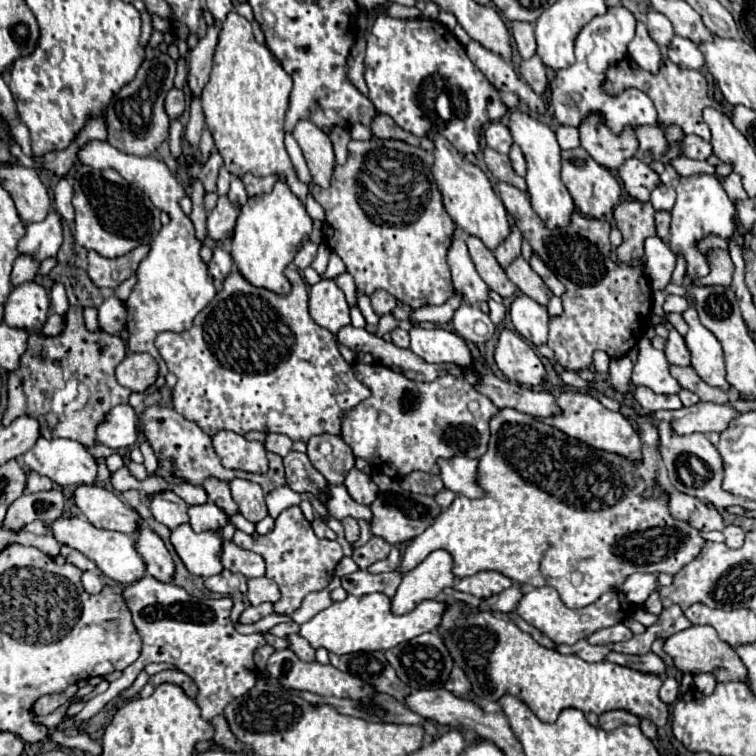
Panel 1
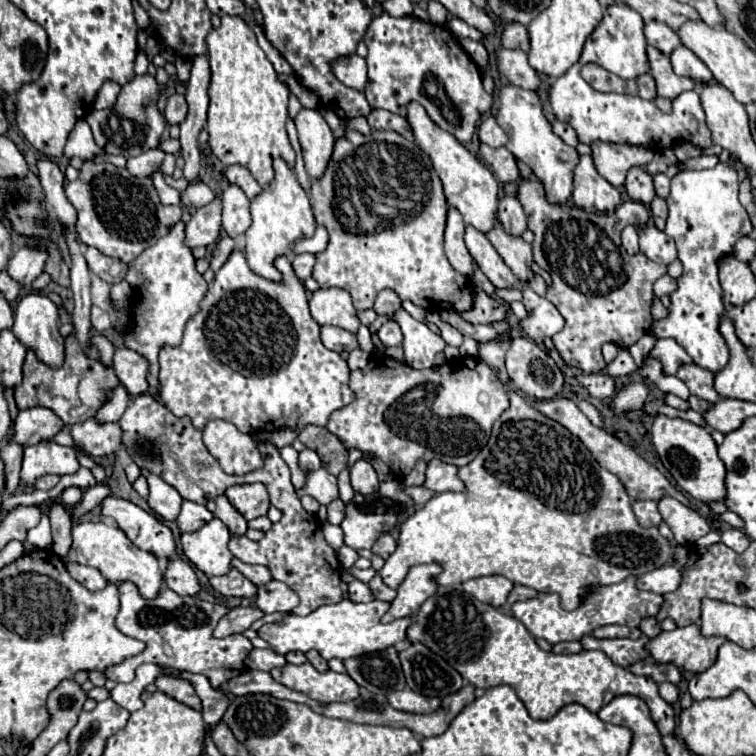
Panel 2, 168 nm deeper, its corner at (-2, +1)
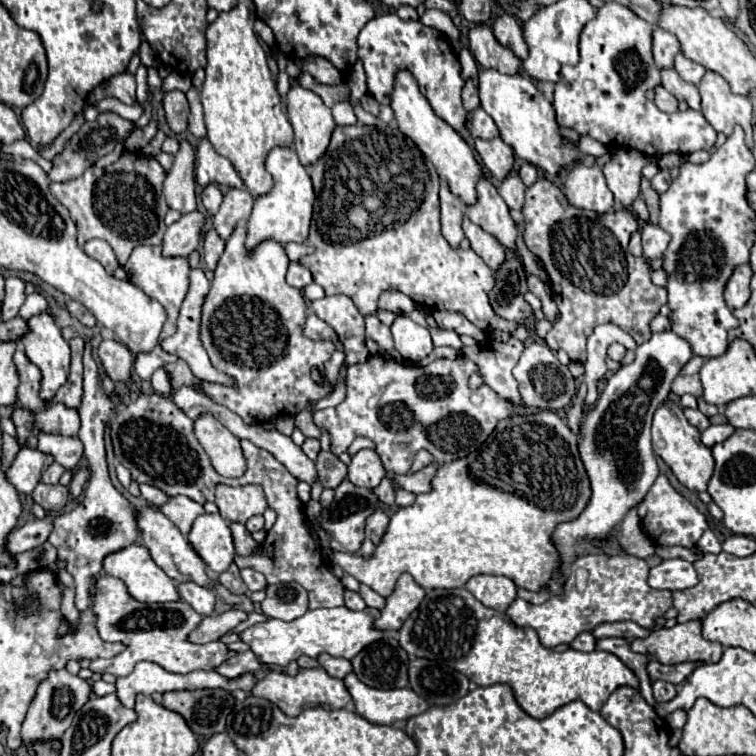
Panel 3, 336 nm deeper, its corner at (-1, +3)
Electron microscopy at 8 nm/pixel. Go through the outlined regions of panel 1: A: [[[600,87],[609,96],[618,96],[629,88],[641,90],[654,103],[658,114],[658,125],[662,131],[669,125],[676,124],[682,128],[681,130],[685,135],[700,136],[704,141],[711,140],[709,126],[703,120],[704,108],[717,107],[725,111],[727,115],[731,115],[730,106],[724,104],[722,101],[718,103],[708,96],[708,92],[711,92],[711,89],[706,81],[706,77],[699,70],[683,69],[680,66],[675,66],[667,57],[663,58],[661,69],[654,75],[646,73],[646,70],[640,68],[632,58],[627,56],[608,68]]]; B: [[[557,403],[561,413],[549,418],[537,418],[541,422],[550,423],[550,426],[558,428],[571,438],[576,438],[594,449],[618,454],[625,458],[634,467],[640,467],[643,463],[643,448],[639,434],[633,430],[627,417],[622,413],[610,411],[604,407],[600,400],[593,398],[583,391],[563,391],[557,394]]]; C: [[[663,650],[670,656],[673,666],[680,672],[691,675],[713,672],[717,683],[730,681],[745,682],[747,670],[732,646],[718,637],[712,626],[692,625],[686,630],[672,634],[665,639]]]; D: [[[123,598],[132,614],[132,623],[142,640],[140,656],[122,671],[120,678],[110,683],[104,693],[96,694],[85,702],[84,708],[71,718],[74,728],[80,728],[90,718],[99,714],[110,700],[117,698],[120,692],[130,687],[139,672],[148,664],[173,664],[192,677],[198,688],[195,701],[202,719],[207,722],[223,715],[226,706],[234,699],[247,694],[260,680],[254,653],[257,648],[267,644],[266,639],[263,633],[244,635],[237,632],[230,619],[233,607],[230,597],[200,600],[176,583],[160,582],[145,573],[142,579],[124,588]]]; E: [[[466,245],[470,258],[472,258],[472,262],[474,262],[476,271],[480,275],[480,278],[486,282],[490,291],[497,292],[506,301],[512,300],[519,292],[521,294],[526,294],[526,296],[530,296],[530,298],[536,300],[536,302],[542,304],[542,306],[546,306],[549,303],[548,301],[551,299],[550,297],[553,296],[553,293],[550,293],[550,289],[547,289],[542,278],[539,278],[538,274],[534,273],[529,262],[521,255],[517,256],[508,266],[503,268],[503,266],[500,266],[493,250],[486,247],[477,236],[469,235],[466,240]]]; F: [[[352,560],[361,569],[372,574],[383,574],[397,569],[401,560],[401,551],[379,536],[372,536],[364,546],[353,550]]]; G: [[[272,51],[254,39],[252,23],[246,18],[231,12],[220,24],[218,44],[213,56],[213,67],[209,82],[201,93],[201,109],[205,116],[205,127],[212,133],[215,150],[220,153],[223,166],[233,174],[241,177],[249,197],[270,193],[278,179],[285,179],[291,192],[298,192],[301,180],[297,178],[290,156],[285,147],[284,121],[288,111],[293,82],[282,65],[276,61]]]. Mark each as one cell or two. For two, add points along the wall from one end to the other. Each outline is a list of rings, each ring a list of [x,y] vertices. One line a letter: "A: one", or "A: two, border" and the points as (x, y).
A: one
B: one
C: one
D: one
E: two, border (504, 268), (505, 274), (518, 291)
F: two, border (392, 545), (383, 559), (378, 559), (366, 568)
G: two, border (241, 177), (246, 172), (256, 176), (277, 174), (281, 177)

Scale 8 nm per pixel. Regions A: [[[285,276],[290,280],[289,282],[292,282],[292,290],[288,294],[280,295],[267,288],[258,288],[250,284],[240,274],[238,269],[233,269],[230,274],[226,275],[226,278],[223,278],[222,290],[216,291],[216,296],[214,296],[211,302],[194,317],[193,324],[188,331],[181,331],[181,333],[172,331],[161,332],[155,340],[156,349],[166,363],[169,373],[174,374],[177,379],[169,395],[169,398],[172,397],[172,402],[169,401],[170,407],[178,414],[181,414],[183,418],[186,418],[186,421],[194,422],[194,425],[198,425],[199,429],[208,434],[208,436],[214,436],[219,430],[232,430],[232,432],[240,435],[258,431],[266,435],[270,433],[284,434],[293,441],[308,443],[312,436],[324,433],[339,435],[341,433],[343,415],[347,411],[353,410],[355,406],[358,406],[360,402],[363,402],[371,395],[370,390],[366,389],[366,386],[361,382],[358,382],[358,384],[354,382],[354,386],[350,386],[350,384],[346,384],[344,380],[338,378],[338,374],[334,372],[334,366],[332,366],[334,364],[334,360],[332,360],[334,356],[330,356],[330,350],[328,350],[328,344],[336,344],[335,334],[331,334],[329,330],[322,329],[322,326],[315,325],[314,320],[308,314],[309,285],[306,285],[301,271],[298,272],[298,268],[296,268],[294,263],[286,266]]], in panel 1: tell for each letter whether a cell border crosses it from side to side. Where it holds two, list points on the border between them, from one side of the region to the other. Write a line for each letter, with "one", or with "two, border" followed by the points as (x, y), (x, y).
A: one

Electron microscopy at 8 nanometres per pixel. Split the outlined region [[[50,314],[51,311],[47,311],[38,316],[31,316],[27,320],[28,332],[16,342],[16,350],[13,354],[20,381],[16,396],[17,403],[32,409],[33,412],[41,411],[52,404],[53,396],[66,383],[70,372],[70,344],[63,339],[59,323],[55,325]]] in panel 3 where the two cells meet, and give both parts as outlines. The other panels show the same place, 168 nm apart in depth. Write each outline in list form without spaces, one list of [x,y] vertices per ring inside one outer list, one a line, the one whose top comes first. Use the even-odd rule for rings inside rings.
[[[47,311],[38,314],[38,316],[31,316],[27,320],[28,332],[20,339],[23,343],[25,355],[41,371],[39,395],[49,405],[52,404],[53,396],[57,394],[57,390],[66,383],[71,362],[70,344],[63,339],[59,323],[55,325],[50,314],[51,311]]]
[[[16,342],[16,350],[13,354],[17,374],[19,374],[19,385],[16,400],[20,406],[32,409],[33,412],[45,409],[49,404],[41,399],[40,384],[41,371],[25,355],[23,343]]]

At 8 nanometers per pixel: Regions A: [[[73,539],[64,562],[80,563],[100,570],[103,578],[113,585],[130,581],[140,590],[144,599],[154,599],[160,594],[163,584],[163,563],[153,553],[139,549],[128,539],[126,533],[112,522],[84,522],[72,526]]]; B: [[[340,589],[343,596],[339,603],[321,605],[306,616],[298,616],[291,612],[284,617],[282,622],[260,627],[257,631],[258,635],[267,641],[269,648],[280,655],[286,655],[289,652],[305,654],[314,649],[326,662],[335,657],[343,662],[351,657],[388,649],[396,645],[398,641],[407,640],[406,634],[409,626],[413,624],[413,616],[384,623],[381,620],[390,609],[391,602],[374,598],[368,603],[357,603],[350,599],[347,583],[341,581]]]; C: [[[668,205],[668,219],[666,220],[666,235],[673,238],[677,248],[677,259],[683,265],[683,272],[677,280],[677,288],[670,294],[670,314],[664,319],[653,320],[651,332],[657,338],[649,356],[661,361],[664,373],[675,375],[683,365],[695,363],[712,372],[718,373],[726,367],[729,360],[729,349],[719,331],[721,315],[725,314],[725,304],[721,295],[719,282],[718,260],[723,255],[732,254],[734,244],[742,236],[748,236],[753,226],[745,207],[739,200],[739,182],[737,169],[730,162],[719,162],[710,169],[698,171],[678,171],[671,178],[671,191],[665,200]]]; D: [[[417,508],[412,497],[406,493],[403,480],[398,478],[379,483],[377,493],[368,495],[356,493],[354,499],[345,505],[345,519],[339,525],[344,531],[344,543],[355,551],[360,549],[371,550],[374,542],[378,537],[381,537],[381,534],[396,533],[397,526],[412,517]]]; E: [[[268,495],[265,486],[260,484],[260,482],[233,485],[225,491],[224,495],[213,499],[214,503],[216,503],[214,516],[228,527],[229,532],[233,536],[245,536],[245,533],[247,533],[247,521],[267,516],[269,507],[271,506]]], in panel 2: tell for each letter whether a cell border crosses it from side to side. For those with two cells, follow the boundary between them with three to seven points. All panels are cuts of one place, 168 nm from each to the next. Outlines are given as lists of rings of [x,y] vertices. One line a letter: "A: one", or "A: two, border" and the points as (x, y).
A: one
B: one
C: two, border (657, 338), (673, 338), (693, 361)
D: one
E: two, border (225, 493), (229, 502), (247, 520)

